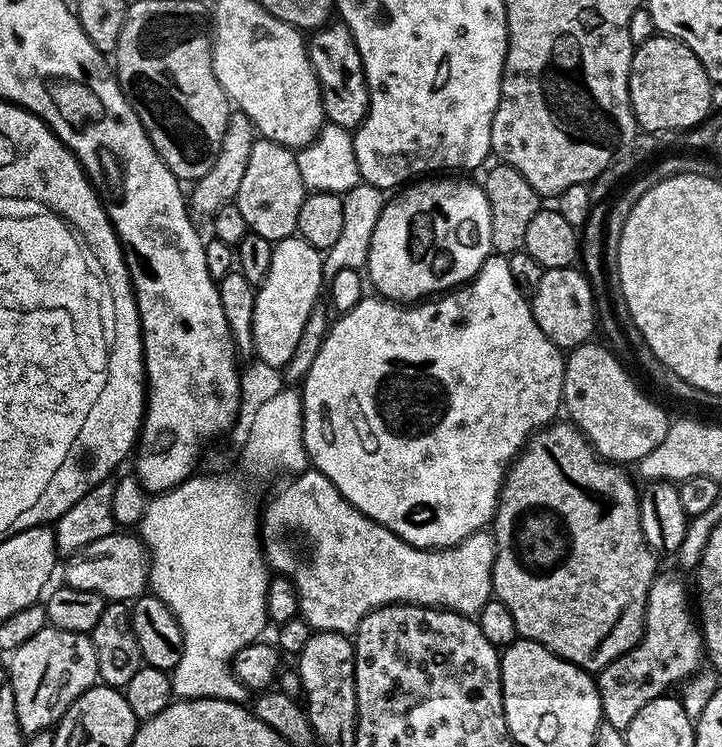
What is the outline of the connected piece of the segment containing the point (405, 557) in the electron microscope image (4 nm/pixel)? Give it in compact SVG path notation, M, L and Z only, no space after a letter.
M304 470L289 480L292 481L285 488L278 489L276 496L270 497L268 505L262 508L258 535L269 569L291 580L300 603L299 615L315 631L355 633L363 616L387 604L425 604L428 608L449 608L452 612L475 617L482 606L493 599L492 567L496 557L496 538L491 531L478 531L453 548L416 548L369 516L362 515L349 500L344 499L334 482L320 472Z

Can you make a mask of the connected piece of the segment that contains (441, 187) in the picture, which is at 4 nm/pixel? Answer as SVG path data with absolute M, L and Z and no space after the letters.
M444 178L441 182L418 180L397 193L398 198L387 201L376 222L366 265L366 280L385 300L411 305L459 288L474 277L492 252L490 238L490 206L479 183L459 182Z

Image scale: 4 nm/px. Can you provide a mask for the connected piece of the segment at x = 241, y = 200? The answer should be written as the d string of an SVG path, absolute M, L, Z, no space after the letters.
M257 139L250 150L250 162L246 162L246 174L242 174L242 186L238 186L234 201L238 210L242 210L242 218L246 218L248 231L273 242L293 235L298 226L298 214L302 210L305 195L306 189L298 170L296 152L285 144Z

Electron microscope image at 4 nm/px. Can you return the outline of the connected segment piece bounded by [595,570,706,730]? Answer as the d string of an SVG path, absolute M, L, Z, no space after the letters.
M657 571L650 586L642 638L629 652L610 662L595 677L605 724L621 730L628 728L634 714L638 714L646 702L654 702L654 698L665 695L671 689L668 688L671 684L676 686L688 680L705 663L701 625L694 612L692 617L688 609L688 592L679 580L681 577L675 571L672 572Z

